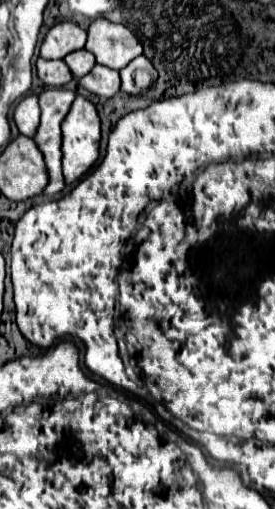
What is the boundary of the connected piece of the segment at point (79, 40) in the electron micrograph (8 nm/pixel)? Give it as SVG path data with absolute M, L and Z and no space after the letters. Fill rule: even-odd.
M57 23L49 29L43 45L41 57L43 59L63 59L65 55L83 49L87 43L87 31L75 23Z

